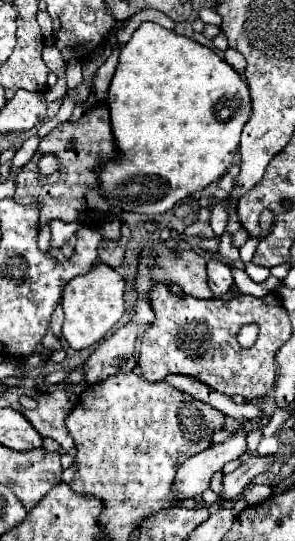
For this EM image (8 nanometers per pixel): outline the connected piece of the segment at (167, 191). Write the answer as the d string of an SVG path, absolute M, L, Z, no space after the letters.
M142 22L130 42L122 46L106 104L110 108L112 132L120 158L106 164L100 172L102 196L112 206L118 204L118 212L142 214L168 212L186 196L194 196L218 180L232 164L240 144L240 132L248 116L252 116L248 84L226 60L214 50L154 22Z

